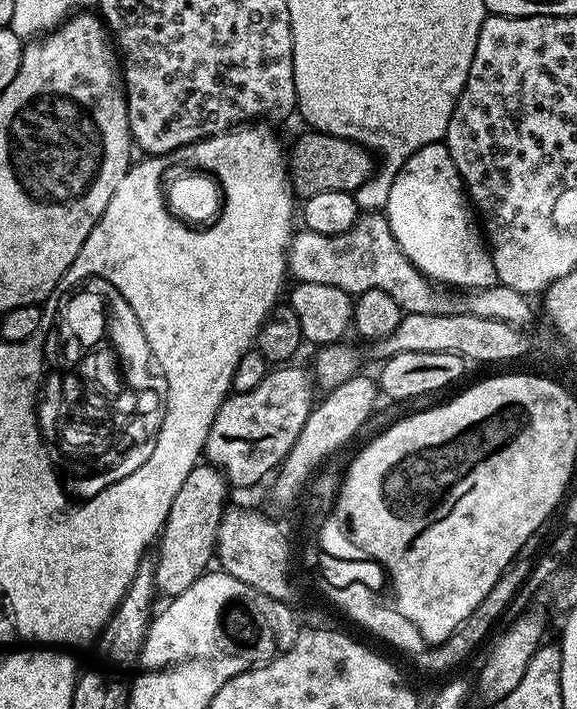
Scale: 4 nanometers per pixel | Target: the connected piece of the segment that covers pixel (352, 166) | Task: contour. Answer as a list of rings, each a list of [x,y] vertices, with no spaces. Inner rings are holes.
[[[304,130],[304,133],[290,144],[290,179],[295,195],[307,198],[330,190],[355,192],[371,180],[378,167],[373,153],[367,148],[346,138],[331,136],[325,132]]]

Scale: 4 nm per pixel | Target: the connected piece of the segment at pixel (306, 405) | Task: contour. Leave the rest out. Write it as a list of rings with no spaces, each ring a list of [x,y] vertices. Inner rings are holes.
[[[276,366],[254,390],[232,392],[222,402],[210,434],[206,434],[204,456],[207,463],[219,468],[229,485],[248,488],[264,475],[275,473],[287,452],[292,449],[306,418],[314,407],[314,380],[304,368]]]

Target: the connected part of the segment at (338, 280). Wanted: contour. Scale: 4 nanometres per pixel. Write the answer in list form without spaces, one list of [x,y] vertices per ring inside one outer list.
[[[383,211],[364,212],[350,230],[346,230],[337,236],[330,234],[318,234],[300,230],[293,235],[292,244],[288,247],[288,270],[293,281],[305,284],[306,282],[322,282],[322,286],[338,286],[338,290],[346,290],[349,296],[355,298],[366,290],[382,290],[398,302],[401,313],[407,314],[458,314],[466,311],[471,316],[478,318],[494,318],[498,322],[515,324],[517,326],[528,326],[532,320],[532,308],[528,305],[529,297],[518,290],[510,290],[505,284],[497,283],[491,288],[482,288],[473,291],[463,300],[463,295],[449,294],[441,290],[428,277],[423,276],[417,268],[410,262],[410,258],[398,246],[394,234],[388,225],[388,218]]]

